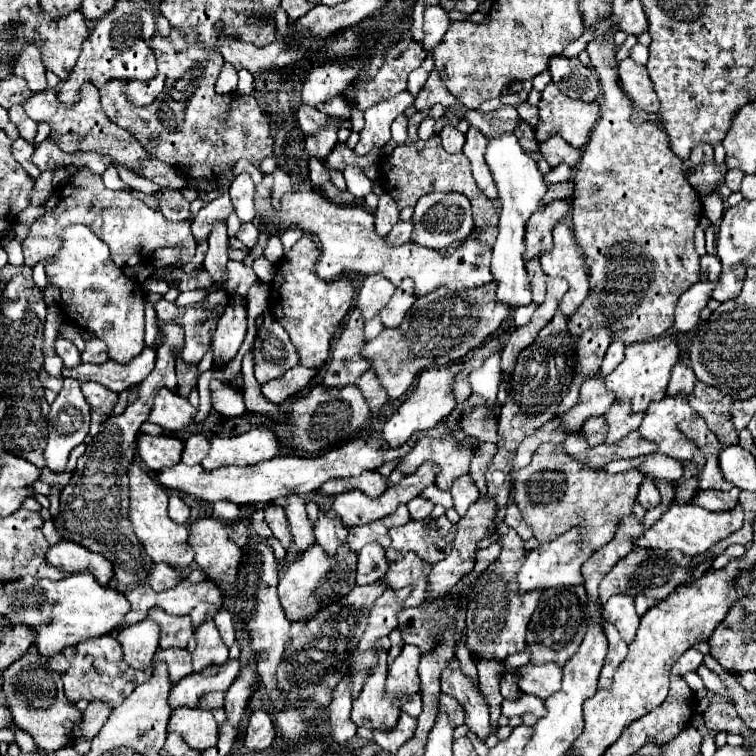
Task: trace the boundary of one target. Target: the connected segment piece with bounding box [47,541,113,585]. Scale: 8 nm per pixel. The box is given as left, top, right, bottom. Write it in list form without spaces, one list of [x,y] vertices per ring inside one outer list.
[[[61,541],[47,551],[47,561],[59,567],[63,573],[91,573],[99,585],[109,585],[113,577],[113,565],[99,553],[87,551],[83,545]]]

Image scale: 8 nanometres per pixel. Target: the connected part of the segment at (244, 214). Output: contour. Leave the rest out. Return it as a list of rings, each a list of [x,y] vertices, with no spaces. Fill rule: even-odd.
[[[241,173],[235,177],[235,181],[231,183],[229,189],[235,213],[241,221],[253,221],[255,217],[255,185],[251,181],[251,177],[247,173]]]

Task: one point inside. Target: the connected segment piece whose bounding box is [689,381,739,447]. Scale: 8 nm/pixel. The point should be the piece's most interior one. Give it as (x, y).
(711, 404)

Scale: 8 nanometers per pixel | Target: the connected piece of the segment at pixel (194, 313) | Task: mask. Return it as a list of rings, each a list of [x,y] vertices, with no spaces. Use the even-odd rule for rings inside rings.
[[[159,299],[153,307],[159,319],[177,323],[185,329],[185,347],[183,347],[183,359],[189,365],[197,365],[201,357],[209,349],[209,335],[217,323],[213,309],[207,305],[207,299],[203,299],[203,307],[175,307],[173,303],[167,303],[165,299]]]

